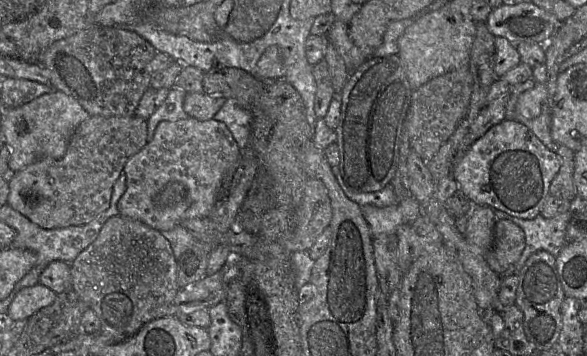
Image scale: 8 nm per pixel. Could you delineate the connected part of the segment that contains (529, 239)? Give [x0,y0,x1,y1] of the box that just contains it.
[492,209,571,274]

